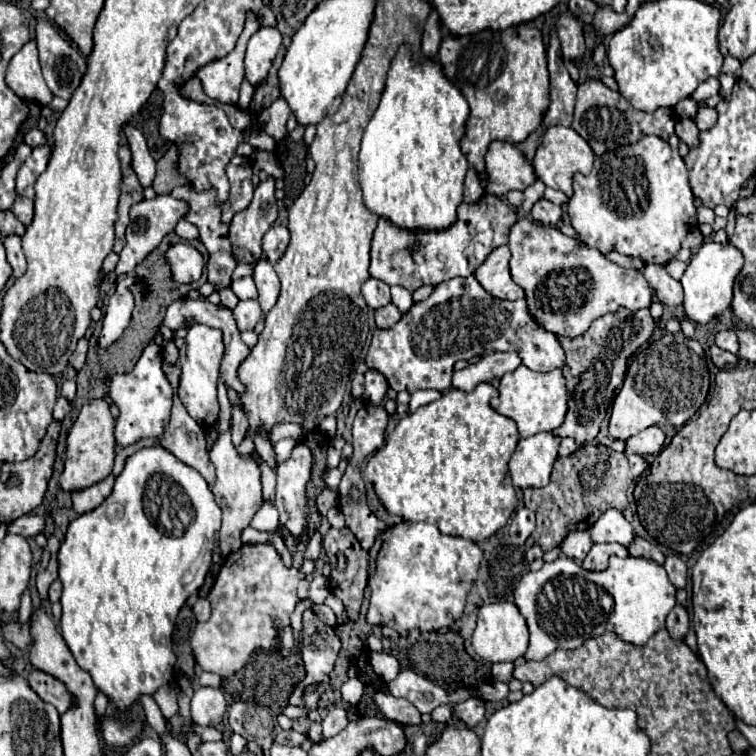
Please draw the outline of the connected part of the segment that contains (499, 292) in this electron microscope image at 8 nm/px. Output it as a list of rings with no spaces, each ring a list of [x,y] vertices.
[[[501,245],[491,251],[485,263],[475,271],[475,279],[483,285],[483,289],[497,299],[521,299],[525,297],[523,289],[511,279],[509,273],[509,247]]]

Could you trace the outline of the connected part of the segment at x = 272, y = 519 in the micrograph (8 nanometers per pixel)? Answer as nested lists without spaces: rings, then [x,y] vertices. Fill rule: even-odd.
[[[263,499],[261,509],[255,513],[255,517],[251,521],[251,527],[259,529],[259,531],[277,531],[277,527],[279,527],[277,507],[271,501]]]

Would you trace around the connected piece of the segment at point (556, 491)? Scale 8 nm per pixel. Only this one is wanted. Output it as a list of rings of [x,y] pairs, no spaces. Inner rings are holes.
[[[583,445],[569,457],[559,457],[553,465],[551,481],[541,489],[525,489],[525,507],[533,509],[537,515],[537,529],[533,531],[533,541],[543,551],[557,547],[567,533],[575,529],[589,529],[607,509],[625,511],[629,507],[627,489],[637,481],[637,477],[649,467],[649,463],[639,455],[617,453],[605,445]]]

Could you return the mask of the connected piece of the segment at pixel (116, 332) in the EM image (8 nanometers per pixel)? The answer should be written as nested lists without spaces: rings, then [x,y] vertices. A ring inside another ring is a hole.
[[[130,276],[118,281],[114,294],[109,298],[99,339],[97,339],[97,345],[101,349],[113,344],[129,325],[134,308],[134,297],[129,287],[133,284],[135,283],[131,281]]]

